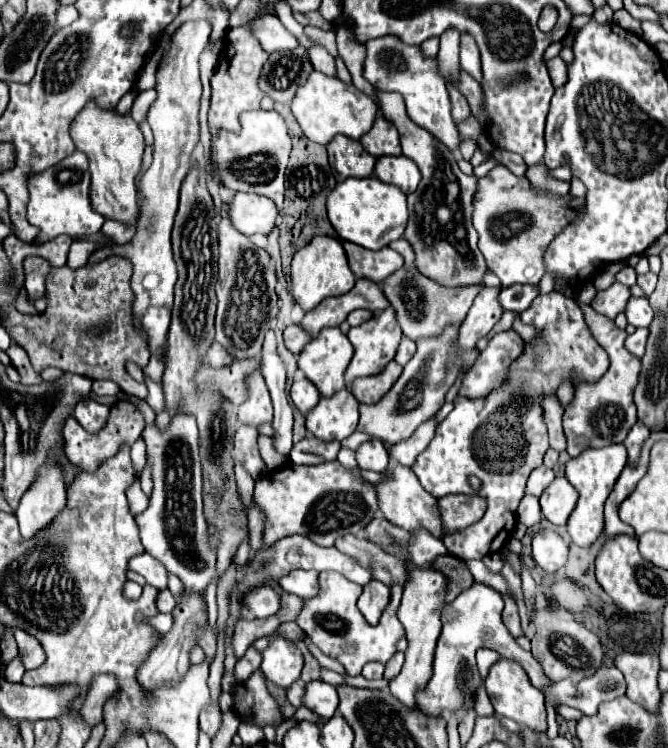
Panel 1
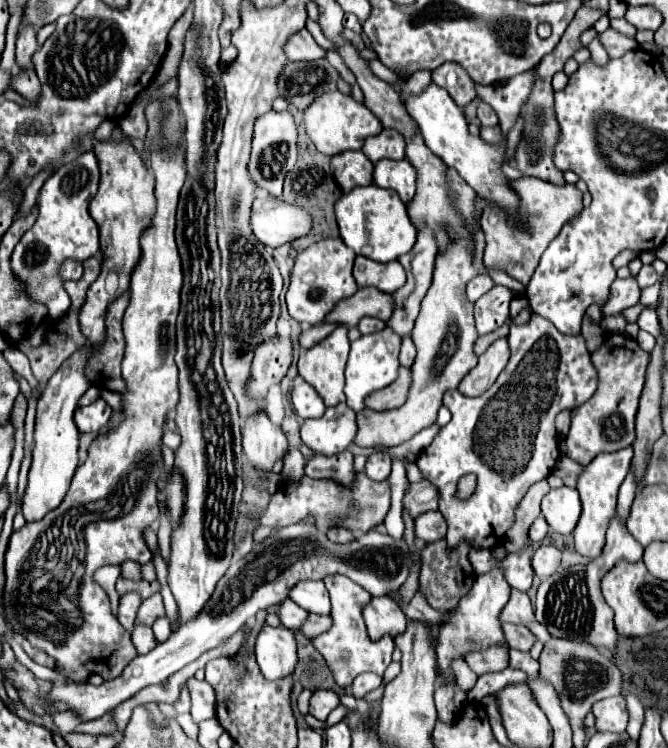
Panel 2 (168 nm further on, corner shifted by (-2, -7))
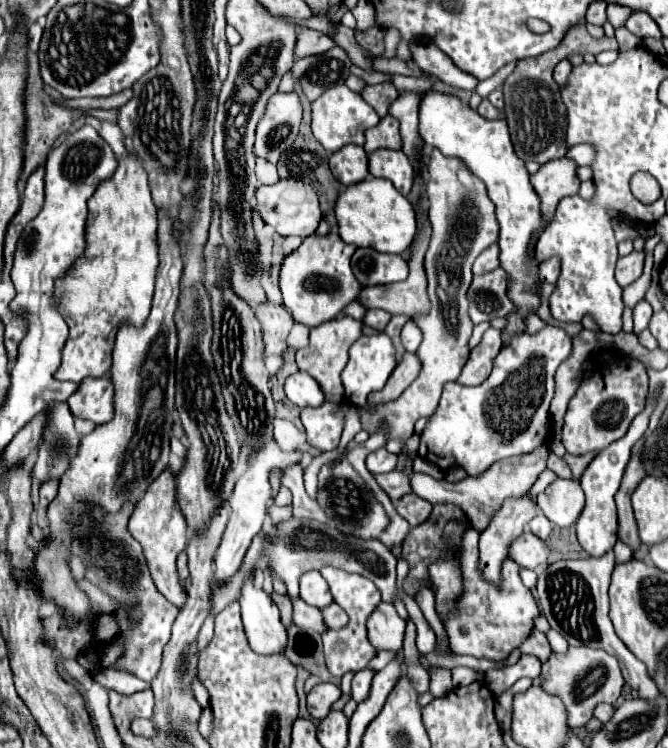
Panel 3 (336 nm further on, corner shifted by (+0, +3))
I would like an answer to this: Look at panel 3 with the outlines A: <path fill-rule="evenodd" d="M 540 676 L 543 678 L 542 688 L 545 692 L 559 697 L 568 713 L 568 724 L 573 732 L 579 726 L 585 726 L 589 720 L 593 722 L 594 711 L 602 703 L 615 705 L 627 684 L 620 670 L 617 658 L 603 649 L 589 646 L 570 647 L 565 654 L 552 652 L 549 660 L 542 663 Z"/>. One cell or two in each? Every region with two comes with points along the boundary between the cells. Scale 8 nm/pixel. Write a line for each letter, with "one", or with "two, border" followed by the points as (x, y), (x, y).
A: one

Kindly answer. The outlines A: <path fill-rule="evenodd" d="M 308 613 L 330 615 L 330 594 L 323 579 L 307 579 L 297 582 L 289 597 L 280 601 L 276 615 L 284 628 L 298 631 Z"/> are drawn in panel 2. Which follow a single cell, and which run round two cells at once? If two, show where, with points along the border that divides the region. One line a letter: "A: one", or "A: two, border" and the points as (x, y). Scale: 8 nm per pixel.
A: two, border (288, 597), (298, 604), (308, 612)

